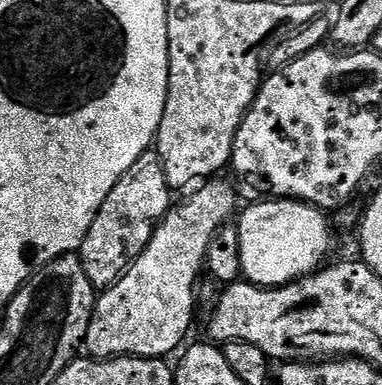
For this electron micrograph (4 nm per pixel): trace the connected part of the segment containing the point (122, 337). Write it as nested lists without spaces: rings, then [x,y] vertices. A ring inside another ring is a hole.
[[[214,178],[195,187],[179,208],[171,207],[152,234],[152,242],[148,242],[144,254],[132,262],[120,280],[95,299],[84,345],[91,357],[100,360],[112,356],[166,358],[169,352],[177,353],[183,347],[182,339],[194,324],[194,296],[196,300],[198,275],[203,275],[206,266],[208,242],[212,242],[216,230],[231,223],[239,207],[240,196],[235,185],[229,179],[222,179]]]

